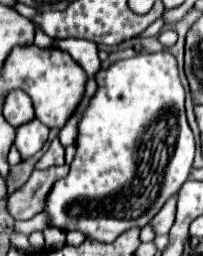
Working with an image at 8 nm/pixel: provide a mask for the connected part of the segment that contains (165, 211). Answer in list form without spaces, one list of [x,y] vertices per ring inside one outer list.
[[[172,196],[162,210],[152,218],[152,226],[156,228],[156,234],[168,234],[172,224],[174,224],[174,214],[176,214],[176,196]]]

